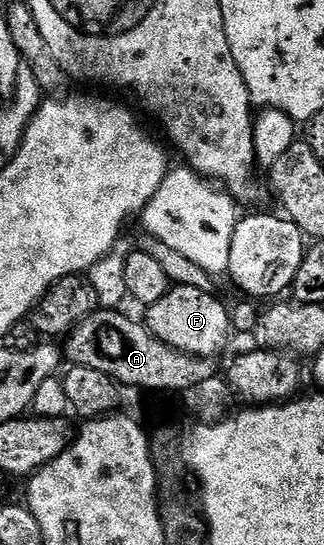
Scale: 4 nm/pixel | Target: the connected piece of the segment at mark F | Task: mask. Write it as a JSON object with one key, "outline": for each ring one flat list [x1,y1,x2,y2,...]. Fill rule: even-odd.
{"outline":[[177,285,169,288,168,293,162,295,162,299,158,299,158,303,147,306,148,318,146,318,146,324,149,331,158,339,162,339,162,343,166,343,183,353,189,353,195,357,219,358,219,353,228,345,228,333,231,334,233,328,229,306,224,306,214,294,215,292,212,291,198,291,198,287]]}

